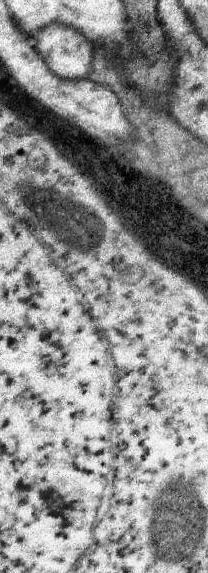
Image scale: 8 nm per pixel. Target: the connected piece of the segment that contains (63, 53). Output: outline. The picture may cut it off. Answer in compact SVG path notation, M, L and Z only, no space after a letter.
M59 22L40 27L32 36L43 63L61 79L86 79L95 54L94 46L85 41L75 28Z

